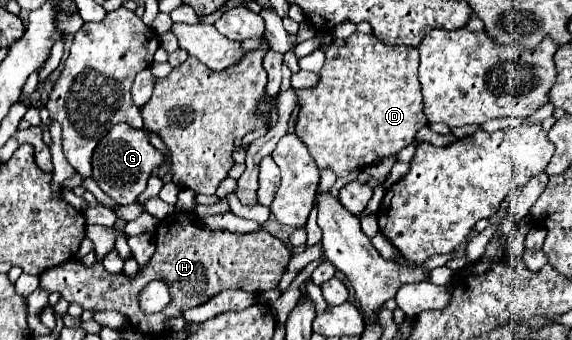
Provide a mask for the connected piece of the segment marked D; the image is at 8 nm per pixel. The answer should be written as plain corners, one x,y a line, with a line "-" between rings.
353,33
343,47
329,45
325,49
325,65
321,69
321,83
315,89
297,91
299,95
299,121
295,127
297,137
307,145
319,169
331,167
337,177
347,177
355,169
361,171
373,161
397,155
407,147
415,133
427,125
423,113
421,83
417,79
419,51
405,45
385,45
375,35

